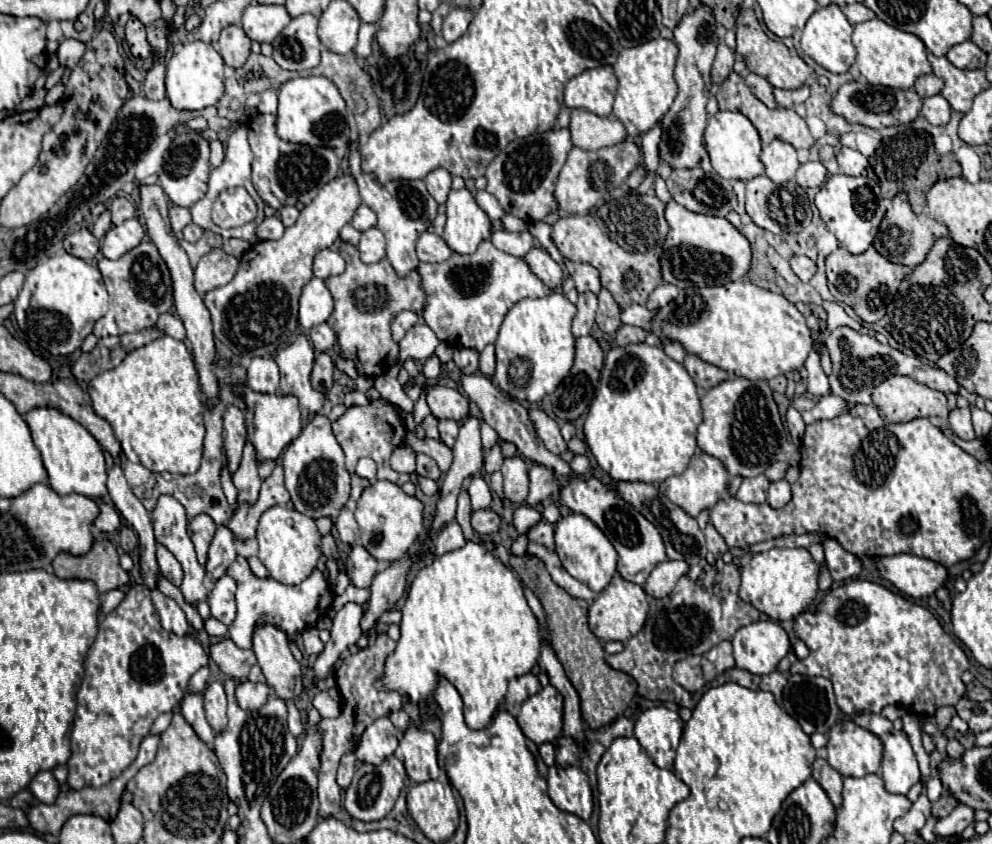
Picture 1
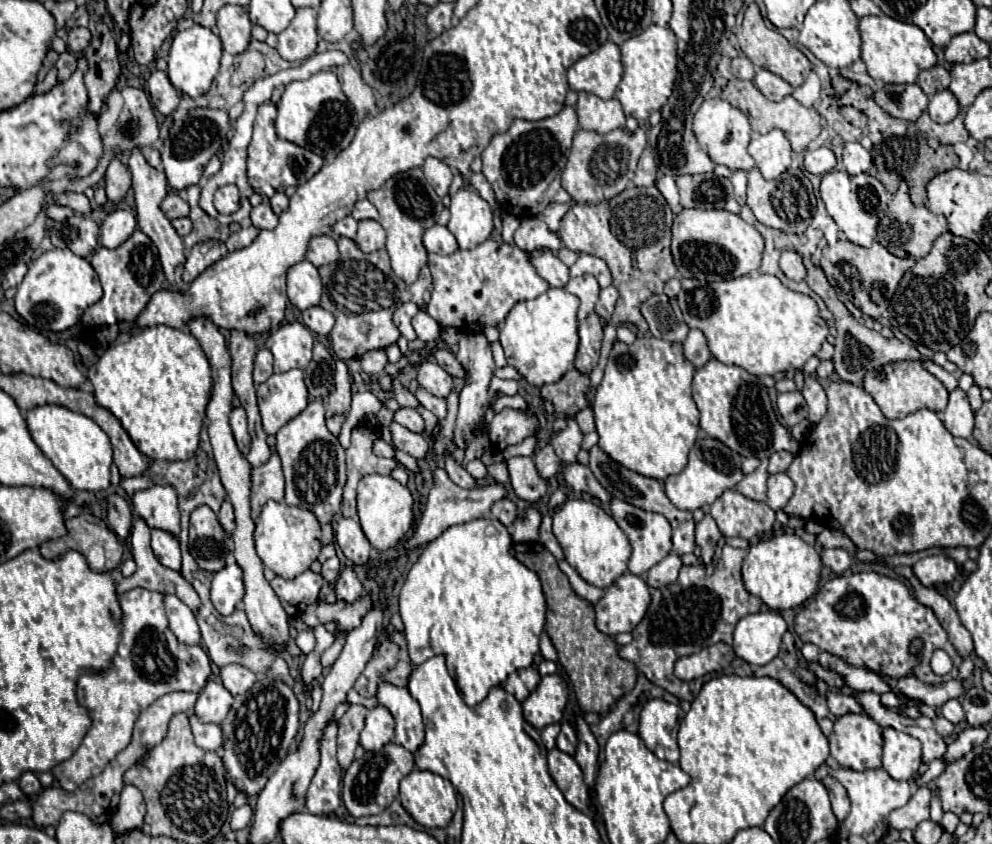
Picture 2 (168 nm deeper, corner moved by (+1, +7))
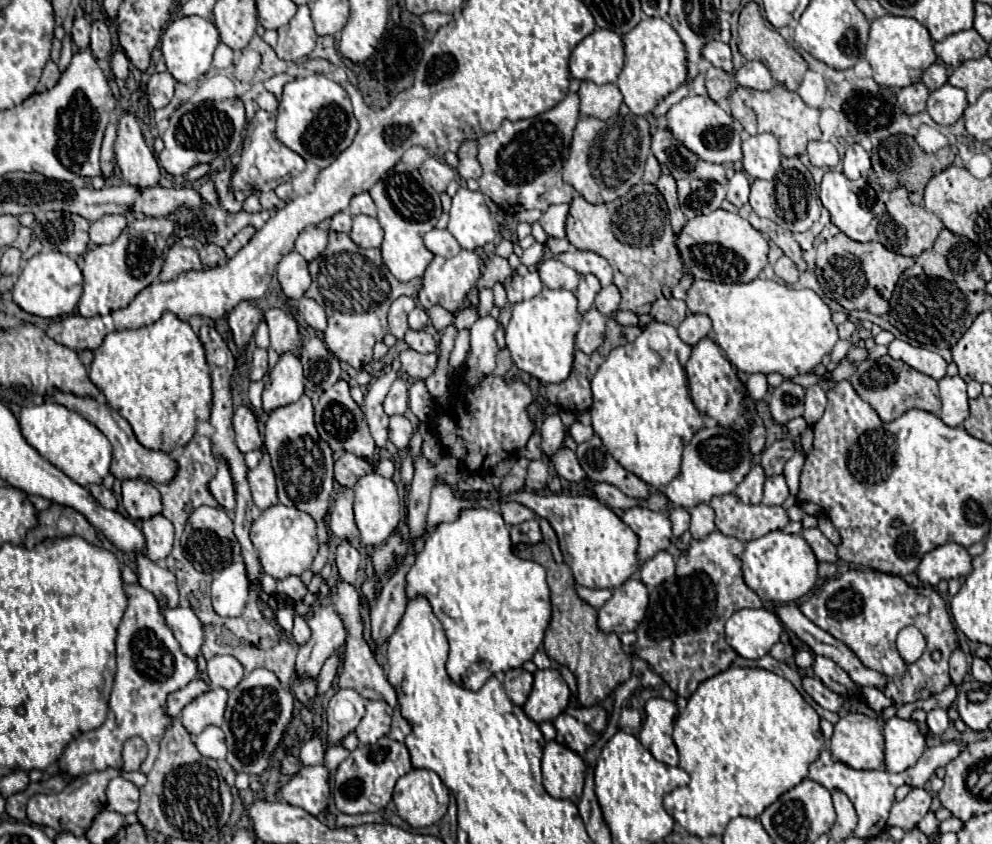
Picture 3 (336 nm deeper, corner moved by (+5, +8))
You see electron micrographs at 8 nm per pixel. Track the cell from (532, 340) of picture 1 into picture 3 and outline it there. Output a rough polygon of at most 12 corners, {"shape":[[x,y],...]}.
{"shape":[[572,291],[516,303],[506,347],[520,371],[562,383],[578,333]]}

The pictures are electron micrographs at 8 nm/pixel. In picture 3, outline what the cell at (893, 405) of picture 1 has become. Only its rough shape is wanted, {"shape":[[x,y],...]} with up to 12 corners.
{"shape":[[890,355],[850,383],[886,423],[908,409],[940,413],[938,383]]}

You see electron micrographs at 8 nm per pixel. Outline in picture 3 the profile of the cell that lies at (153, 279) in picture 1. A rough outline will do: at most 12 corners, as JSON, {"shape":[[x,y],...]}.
{"shape":[[140,217],[84,255],[81,317],[126,307],[160,273],[174,231]]}

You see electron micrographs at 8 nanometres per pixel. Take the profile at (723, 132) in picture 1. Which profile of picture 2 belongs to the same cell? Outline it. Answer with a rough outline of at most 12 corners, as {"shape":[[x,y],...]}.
{"shape":[[704,100],[694,134],[714,164],[752,170],[750,120]]}

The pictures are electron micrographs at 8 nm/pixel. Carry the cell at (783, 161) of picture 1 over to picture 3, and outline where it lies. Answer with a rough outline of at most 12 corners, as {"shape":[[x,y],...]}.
{"shape":[[772,133],[742,143],[742,165],[752,179],[770,181],[780,167]]}

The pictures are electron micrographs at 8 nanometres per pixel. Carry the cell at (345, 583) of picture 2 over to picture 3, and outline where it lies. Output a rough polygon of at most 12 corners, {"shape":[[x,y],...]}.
{"shape":[[346,539],[336,549],[342,579],[356,581],[360,553]]}

